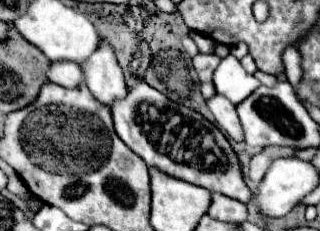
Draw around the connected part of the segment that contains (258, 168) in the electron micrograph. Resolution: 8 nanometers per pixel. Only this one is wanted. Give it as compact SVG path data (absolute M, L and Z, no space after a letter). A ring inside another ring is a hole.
M267 146L263 148L259 154L255 154L251 158L251 166L249 166L249 178L253 182L261 182L261 178L265 176L265 172L269 170L271 162L275 158L281 158L281 156L293 156L297 150L295 148L287 148L287 146Z

